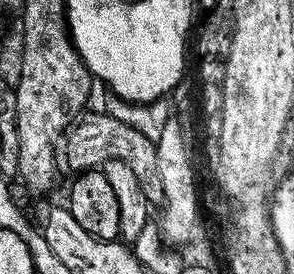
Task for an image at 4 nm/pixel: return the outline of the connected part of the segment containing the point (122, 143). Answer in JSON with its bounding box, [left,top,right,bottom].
[61,111,159,195]

